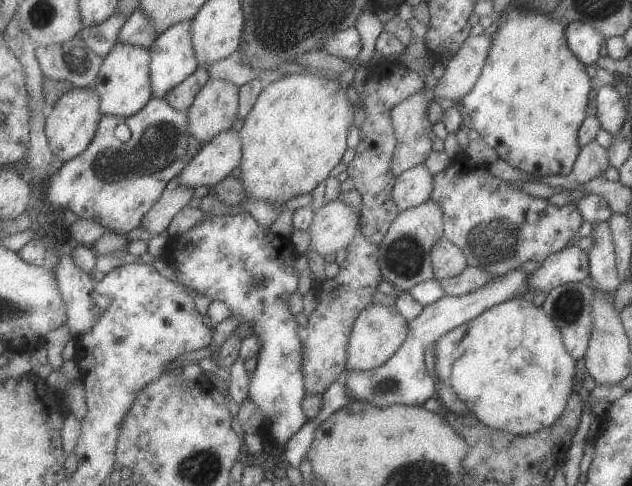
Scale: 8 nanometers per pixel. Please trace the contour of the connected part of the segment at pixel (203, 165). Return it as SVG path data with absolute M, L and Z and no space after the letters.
M230 129L230 131L222 132L215 140L205 144L202 153L199 153L188 169L179 175L180 181L184 185L192 185L194 189L208 185L210 187L217 186L219 183L226 181L236 167L241 167L244 161L244 137L238 129Z

